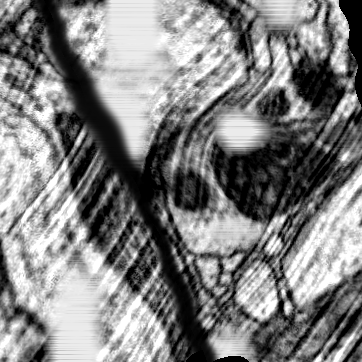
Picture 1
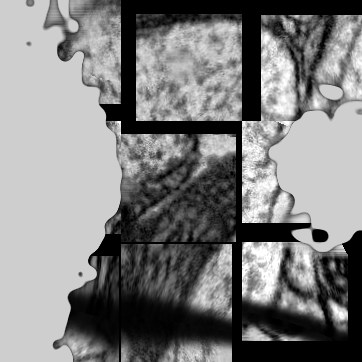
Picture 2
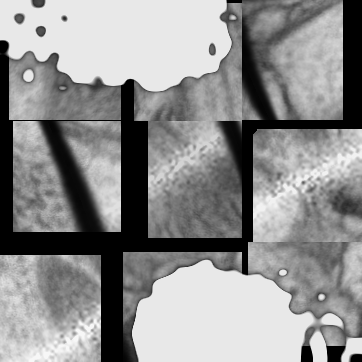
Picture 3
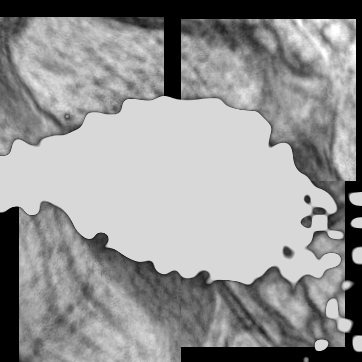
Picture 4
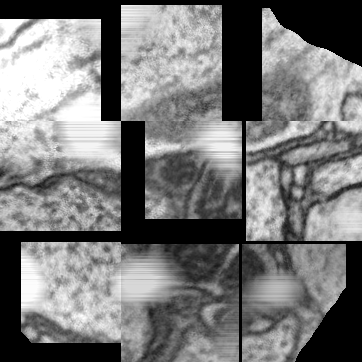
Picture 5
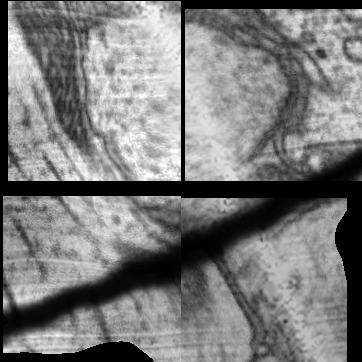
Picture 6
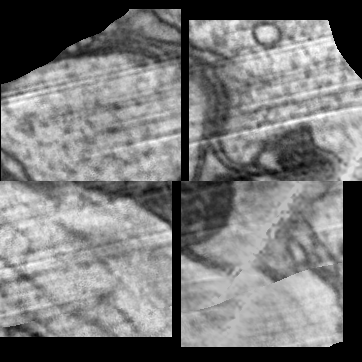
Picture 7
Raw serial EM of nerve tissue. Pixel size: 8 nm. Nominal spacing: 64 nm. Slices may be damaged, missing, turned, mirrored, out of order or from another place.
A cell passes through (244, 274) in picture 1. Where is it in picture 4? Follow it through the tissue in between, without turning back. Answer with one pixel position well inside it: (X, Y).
(284, 295)

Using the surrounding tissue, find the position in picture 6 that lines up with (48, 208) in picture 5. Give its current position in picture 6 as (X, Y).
(127, 125)

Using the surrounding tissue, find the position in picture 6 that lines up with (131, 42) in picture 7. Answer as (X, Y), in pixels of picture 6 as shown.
(218, 18)

